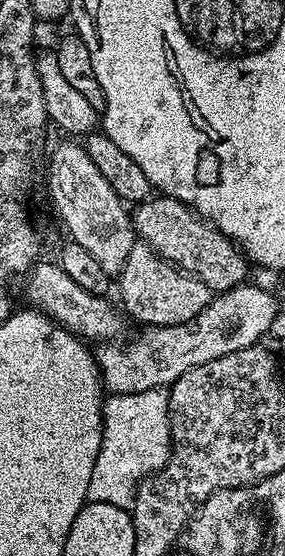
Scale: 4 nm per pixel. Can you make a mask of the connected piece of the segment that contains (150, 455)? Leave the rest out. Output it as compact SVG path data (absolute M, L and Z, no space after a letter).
M166 389L112 394L103 400L103 435L93 477L89 480L88 502L113 504L130 511L135 504L135 489L171 458L171 413Z

